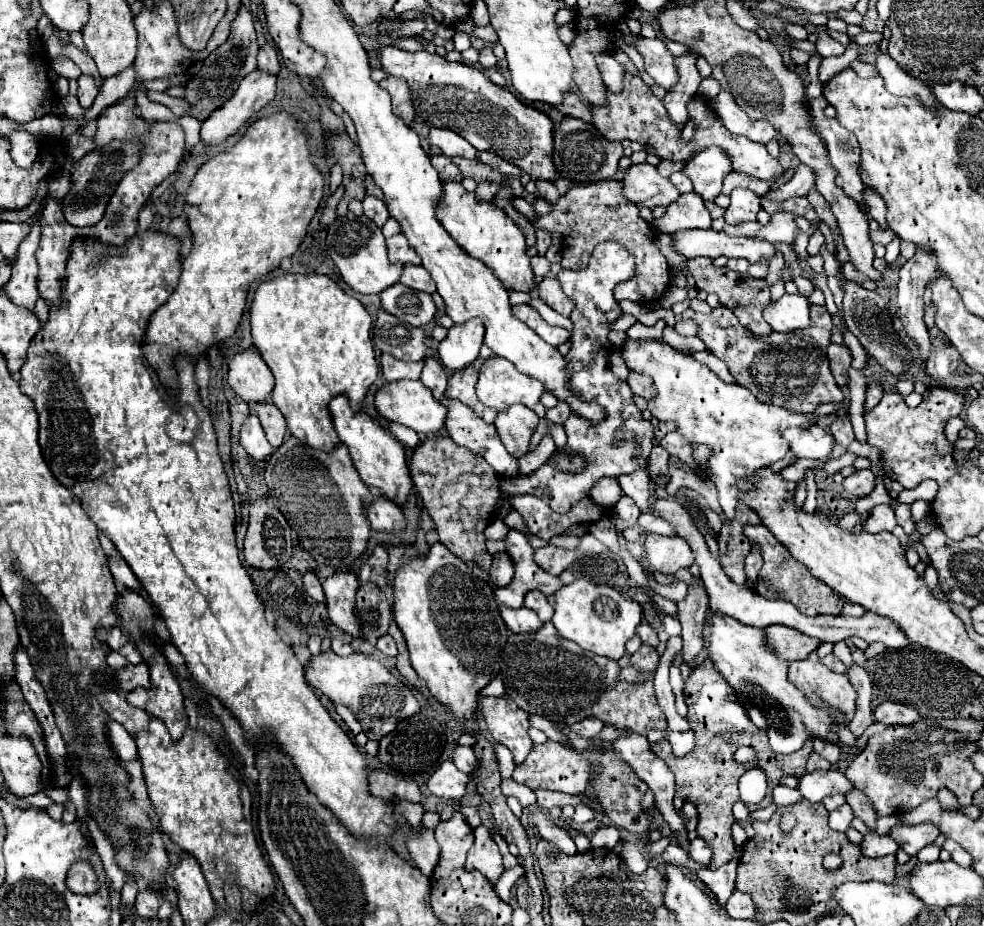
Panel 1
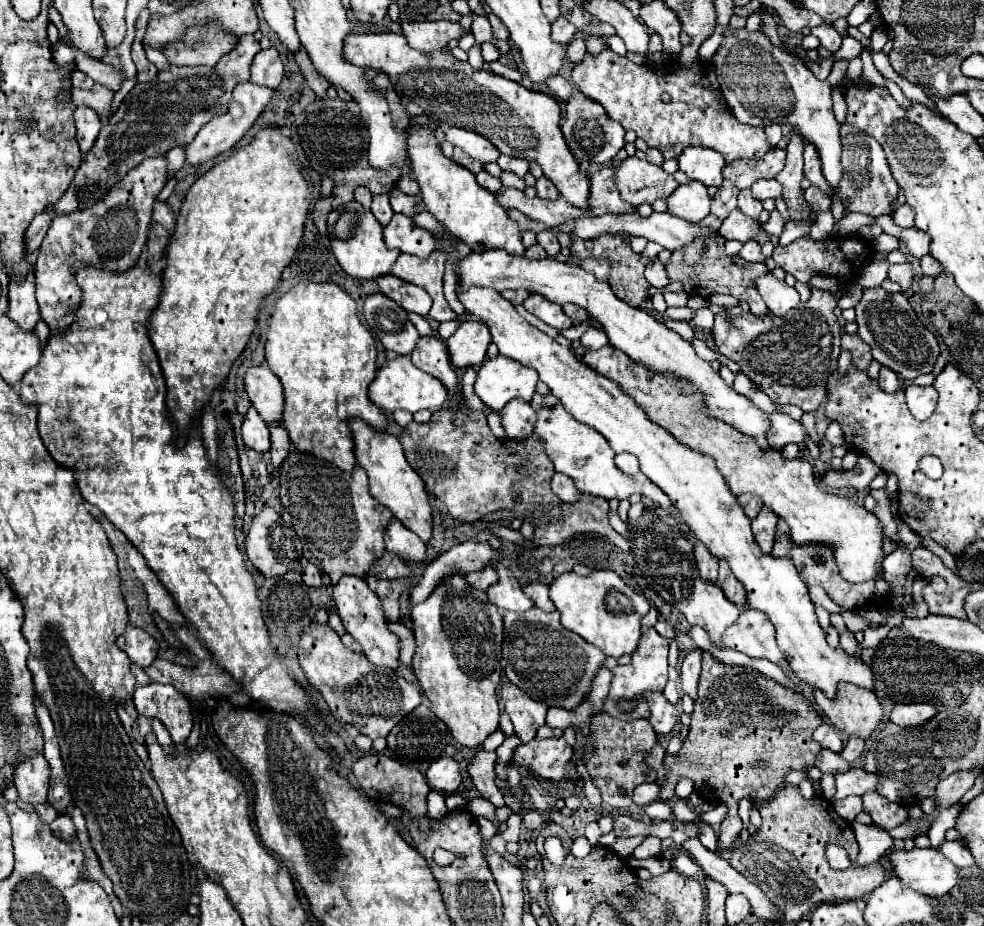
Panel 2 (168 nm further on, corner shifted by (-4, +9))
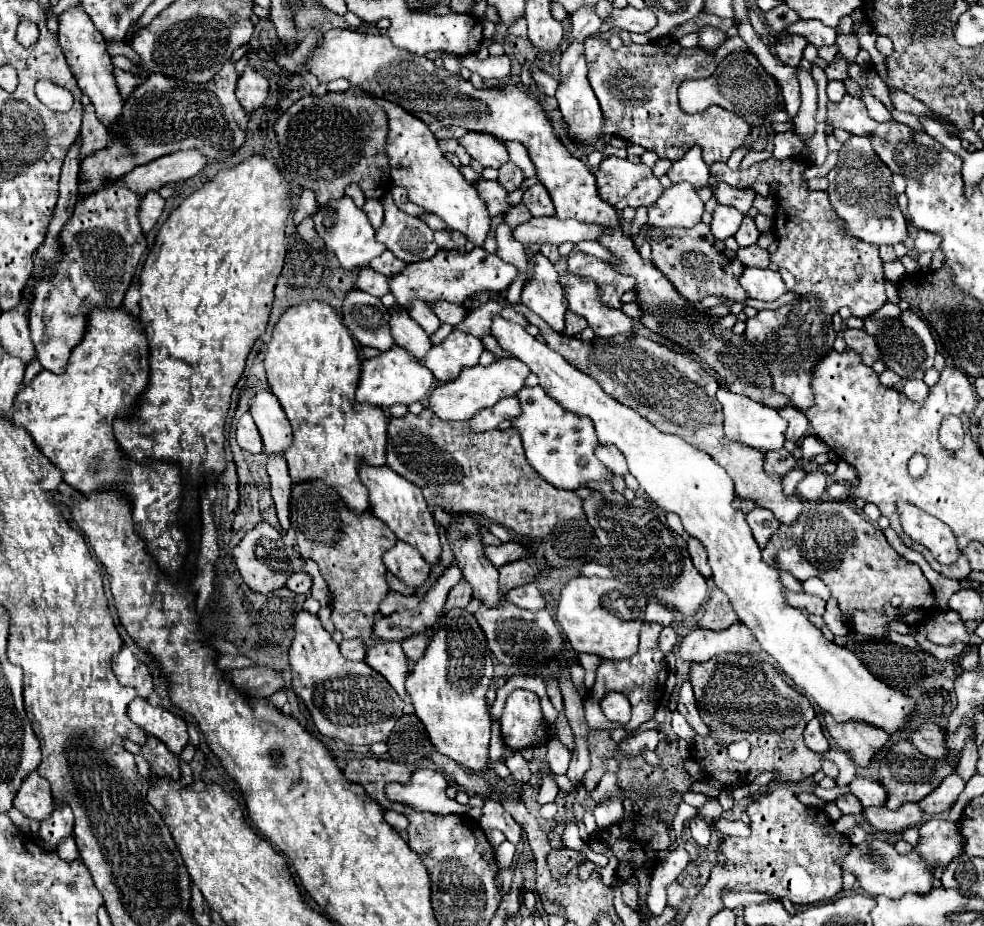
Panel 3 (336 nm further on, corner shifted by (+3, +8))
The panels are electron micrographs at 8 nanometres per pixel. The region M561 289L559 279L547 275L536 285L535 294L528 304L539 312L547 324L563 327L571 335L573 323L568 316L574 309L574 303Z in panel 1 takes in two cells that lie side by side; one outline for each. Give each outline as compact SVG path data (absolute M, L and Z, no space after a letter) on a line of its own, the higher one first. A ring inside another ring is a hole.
M547 275L536 285L535 295L556 312L568 317L574 309L574 303L561 289L559 279Z
M535 294L528 304L530 304L532 308L535 308L537 312L539 312L540 316L542 316L541 318L543 318L547 322L547 324L549 324L550 326L557 326L559 328L563 327L567 331L569 331L571 335L571 332L573 332L573 323L571 322L571 318L559 314L559 312L553 310L553 308L548 306L548 304L545 304L545 302L543 302L541 298L536 296Z

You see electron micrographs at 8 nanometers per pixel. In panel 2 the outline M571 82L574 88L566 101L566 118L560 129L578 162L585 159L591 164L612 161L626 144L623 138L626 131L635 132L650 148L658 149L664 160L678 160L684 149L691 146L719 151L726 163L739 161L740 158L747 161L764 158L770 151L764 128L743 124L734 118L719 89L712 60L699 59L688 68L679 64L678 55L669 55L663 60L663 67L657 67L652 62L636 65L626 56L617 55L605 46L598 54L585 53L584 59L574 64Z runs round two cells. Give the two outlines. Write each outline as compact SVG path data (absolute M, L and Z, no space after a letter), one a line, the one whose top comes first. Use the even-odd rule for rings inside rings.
M605 46L598 54L585 53L584 59L574 64L571 82L574 88L581 90L590 99L596 99L607 115L618 121L625 131L635 132L650 148L658 149L664 160L678 160L684 149L691 146L719 151L726 163L739 161L740 158L746 158L747 161L764 158L770 151L764 128L743 124L734 118L719 89L712 60L699 59L688 68L679 64L678 55L669 55L663 60L663 67L657 67L652 62L636 65L626 56L617 55Z
M572 89L570 99L566 101L566 118L561 123L560 129L564 135L571 154L578 162L591 161L591 164L603 164L612 161L618 151L625 146L625 129L622 125L607 115L604 107L596 99L590 99L581 90Z

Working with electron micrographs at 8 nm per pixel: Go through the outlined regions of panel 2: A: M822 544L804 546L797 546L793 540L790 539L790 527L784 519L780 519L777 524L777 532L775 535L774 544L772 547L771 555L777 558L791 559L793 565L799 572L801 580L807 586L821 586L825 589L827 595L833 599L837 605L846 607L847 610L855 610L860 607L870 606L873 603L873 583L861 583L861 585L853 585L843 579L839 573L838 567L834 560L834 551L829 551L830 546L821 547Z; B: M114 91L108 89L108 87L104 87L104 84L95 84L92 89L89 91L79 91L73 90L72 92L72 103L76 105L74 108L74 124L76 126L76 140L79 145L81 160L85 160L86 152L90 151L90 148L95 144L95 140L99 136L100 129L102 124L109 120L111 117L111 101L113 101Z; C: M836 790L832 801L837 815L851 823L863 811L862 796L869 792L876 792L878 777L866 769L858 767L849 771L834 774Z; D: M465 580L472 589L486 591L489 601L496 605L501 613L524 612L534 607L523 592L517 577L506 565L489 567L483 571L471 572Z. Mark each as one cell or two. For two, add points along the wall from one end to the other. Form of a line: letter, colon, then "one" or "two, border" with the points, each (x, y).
A: one
B: two, border (76, 107), (81, 105), (90, 107), (103, 122)
C: two, border (861, 796), (850, 795), (833, 801)
D: two, border (495, 567), (497, 580), (485, 590)

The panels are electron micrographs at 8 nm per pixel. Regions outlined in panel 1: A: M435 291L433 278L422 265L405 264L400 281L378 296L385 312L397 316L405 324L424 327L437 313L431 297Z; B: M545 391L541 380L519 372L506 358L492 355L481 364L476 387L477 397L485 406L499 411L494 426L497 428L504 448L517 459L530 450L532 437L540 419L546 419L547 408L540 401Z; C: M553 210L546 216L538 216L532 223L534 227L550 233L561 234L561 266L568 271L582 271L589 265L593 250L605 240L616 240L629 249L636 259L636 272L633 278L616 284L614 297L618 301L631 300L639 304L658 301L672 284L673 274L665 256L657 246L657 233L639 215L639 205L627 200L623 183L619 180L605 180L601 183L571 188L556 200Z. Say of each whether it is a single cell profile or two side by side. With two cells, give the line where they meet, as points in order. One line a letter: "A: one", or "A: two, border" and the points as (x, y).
A: two, border (400, 280), (413, 289), (427, 291), (430, 294)
B: two, border (499, 411), (507, 408), (512, 403), (522, 403), (540, 418)
C: one

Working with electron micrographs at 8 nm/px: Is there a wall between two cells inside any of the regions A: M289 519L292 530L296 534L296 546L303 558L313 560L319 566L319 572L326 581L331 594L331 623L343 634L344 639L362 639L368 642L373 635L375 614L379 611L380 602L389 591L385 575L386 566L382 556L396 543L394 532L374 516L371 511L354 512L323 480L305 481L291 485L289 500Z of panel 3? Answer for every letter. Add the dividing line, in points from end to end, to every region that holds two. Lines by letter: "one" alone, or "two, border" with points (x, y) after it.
A: one

